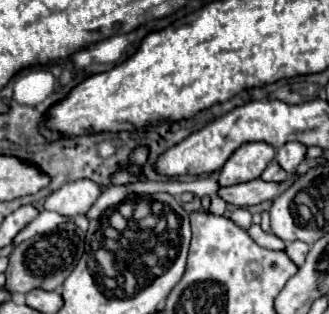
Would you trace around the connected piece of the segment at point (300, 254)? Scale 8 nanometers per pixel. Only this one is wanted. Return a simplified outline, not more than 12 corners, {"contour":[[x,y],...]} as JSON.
{"contour":[[286,243],[286,253],[298,267],[304,263],[310,245]]}

